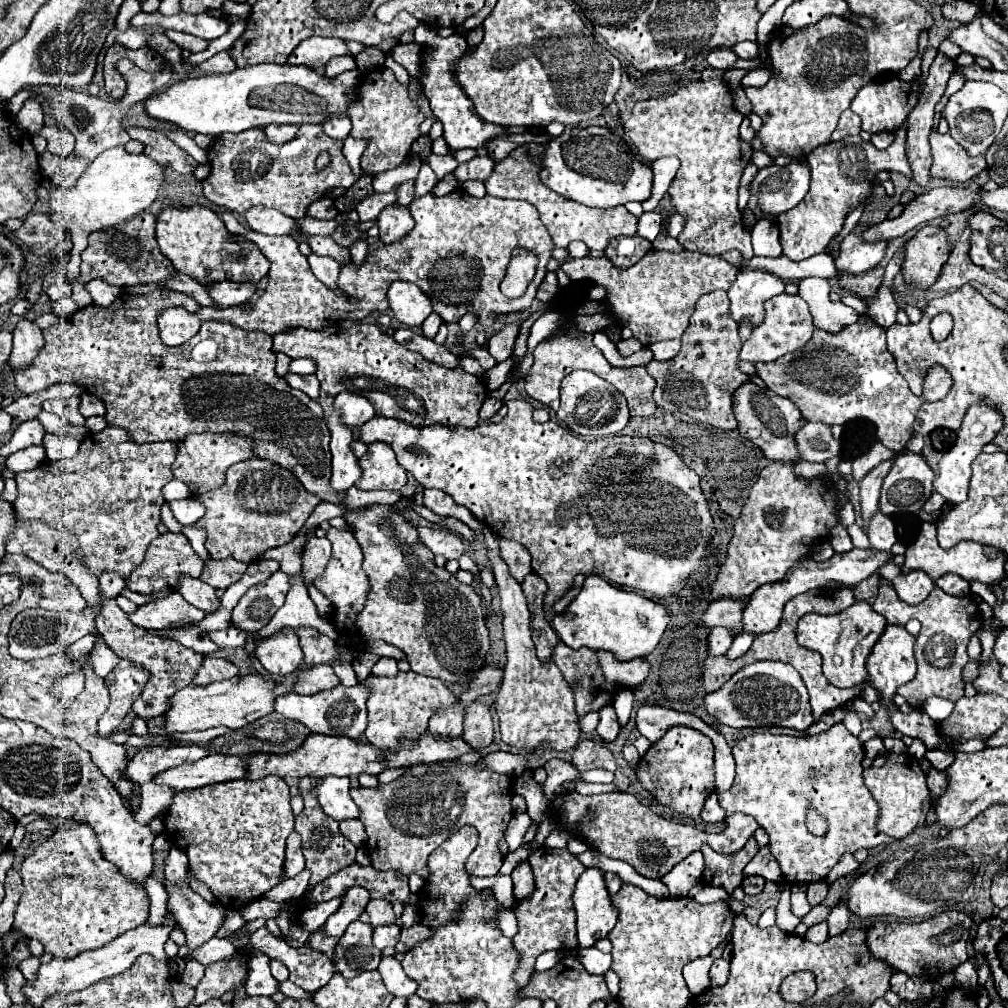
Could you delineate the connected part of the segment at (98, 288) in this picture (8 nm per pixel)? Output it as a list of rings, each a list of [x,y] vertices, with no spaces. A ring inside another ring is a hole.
[[[91,280],[91,282],[87,282],[85,290],[91,294],[93,304],[97,304],[97,306],[111,306],[119,298],[119,294],[121,294],[121,288],[109,286],[103,280]]]

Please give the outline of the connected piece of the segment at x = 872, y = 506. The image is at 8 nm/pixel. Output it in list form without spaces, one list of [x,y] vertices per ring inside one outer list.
[[[891,460],[879,464],[877,468],[873,468],[859,484],[859,494],[861,494],[861,514],[863,514],[863,532],[867,532],[869,528],[869,520],[871,516],[875,516],[879,512],[879,496],[881,496],[881,486],[883,486],[883,478],[887,476],[889,468],[891,468]]]

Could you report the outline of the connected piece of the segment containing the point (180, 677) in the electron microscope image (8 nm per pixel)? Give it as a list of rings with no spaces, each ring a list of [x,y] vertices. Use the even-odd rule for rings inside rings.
[[[105,600],[105,604],[101,606],[101,620],[97,620],[97,630],[105,636],[105,644],[119,658],[131,660],[151,674],[143,692],[133,702],[133,712],[145,720],[165,712],[165,700],[169,700],[169,696],[173,696],[173,692],[191,684],[191,680],[203,660],[203,654],[197,654],[169,638],[159,638],[159,636],[151,634],[149,630],[135,626],[129,620],[129,616],[117,606],[115,600]]]

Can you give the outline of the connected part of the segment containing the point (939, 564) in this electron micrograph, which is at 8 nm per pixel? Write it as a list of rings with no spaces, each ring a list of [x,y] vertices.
[[[925,522],[921,526],[921,532],[917,536],[917,540],[907,546],[907,552],[905,552],[905,562],[901,566],[901,572],[913,572],[913,570],[921,570],[925,572],[931,580],[939,580],[941,576],[945,574],[957,574],[965,580],[979,580],[979,582],[985,582],[985,584],[995,584],[999,582],[1001,578],[1005,578],[1005,558],[999,556],[1004,554],[998,550],[993,550],[989,546],[981,546],[981,544],[975,544],[971,540],[961,540],[959,544],[955,544],[953,548],[949,550],[943,550],[937,542],[937,536],[935,536],[935,526],[931,522]]]

